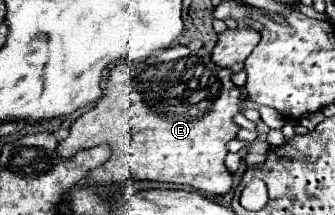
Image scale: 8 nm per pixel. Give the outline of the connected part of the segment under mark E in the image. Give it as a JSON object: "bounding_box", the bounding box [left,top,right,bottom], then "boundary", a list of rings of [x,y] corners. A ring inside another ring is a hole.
{"bounding_box":[58,44,242,196],"boundary":[[[176,44],[166,52],[150,58],[138,68],[138,62],[118,62],[110,68],[106,82],[106,94],[84,112],[70,128],[64,142],[58,144],[60,156],[74,156],[78,150],[92,148],[96,144],[110,144],[112,156],[104,166],[90,172],[90,184],[112,184],[126,180],[160,180],[186,184],[196,190],[218,196],[232,188],[232,174],[228,172],[224,158],[228,154],[226,142],[236,136],[240,126],[232,120],[240,112],[242,90],[230,80],[232,70],[220,68],[210,58],[210,52],[196,52],[188,46]]]}

